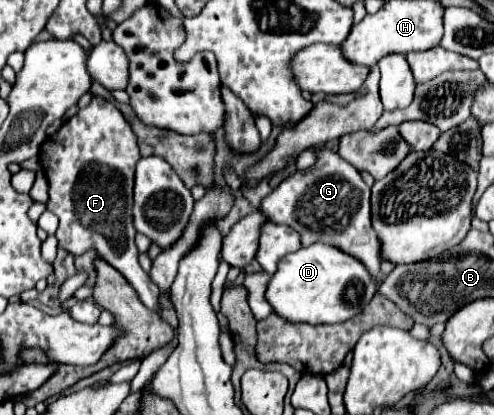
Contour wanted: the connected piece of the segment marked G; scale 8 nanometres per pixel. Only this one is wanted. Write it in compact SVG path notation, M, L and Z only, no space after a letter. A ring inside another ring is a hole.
M324 146L316 148L316 164L312 168L308 168L306 172L296 170L286 180L282 180L262 200L260 212L266 216L268 222L286 224L286 226L294 228L300 234L302 246L310 246L310 244L316 244L316 242L336 246L342 252L346 252L348 256L362 262L372 278L378 278L380 260L378 260L378 238L376 238L376 234L370 226L370 188L364 184L360 172L356 168L352 168L344 158L340 158L338 152L334 152L330 148L324 148Z

